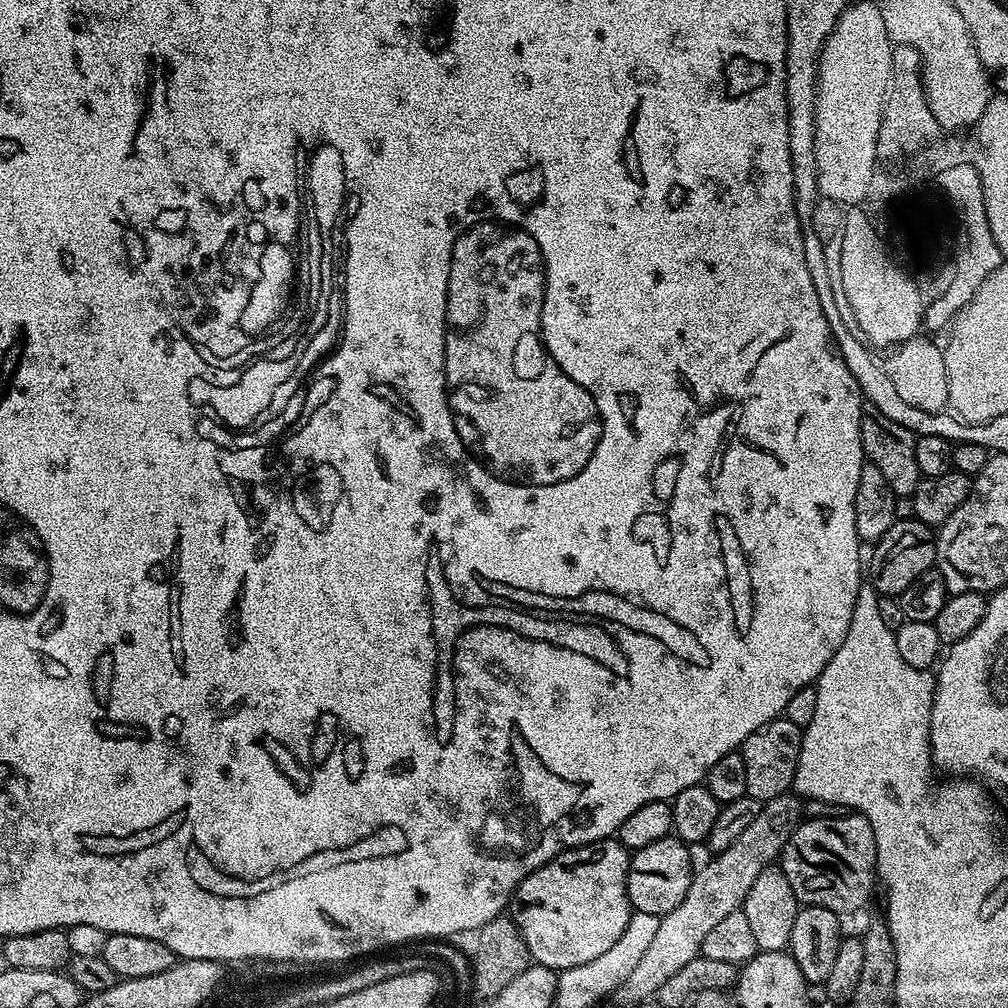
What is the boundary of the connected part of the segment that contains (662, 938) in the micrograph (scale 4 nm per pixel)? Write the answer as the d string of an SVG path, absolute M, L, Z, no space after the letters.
M785 794L773 800L765 800L761 803L757 816L746 826L738 838L734 838L726 849L715 853L709 864L704 864L701 868L699 865L695 869L690 882L690 890L686 890L686 898L682 898L682 902L678 902L678 906L673 912L660 917L658 935L654 938L654 942L650 942L650 946L646 949L646 955L638 961L638 966L630 973L630 978L626 978L626 982L618 989L618 997L620 996L622 1003L640 1004L647 996L655 997L662 982L666 982L666 978L671 978L677 970L682 970L682 966L686 966L686 962L701 955L700 947L706 934L710 934L710 930L714 930L714 926L718 926L718 922L722 922L722 918L726 918L726 914L741 911L746 894L750 894L750 886L754 886L754 878L758 878L758 874L762 874L762 870L773 867L779 861L780 853L784 851L786 842L801 822L801 797L795 794Z

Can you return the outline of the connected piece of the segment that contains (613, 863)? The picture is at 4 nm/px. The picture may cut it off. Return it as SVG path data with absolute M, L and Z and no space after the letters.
M619 839L596 840L581 848L564 849L541 868L535 868L517 886L510 901L510 917L521 932L535 963L561 973L600 957L614 946L614 942L618 942L618 938L622 938L622 930L626 930L626 922L630 922L634 911L628 901L629 859L629 849L621 846Z

